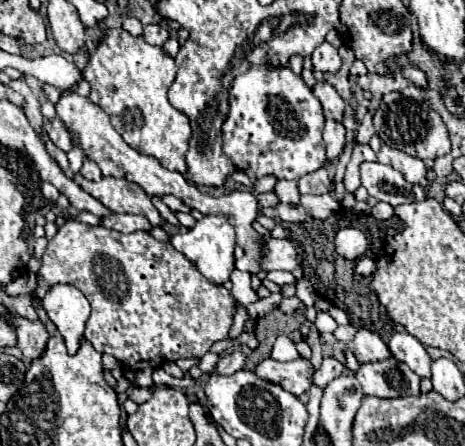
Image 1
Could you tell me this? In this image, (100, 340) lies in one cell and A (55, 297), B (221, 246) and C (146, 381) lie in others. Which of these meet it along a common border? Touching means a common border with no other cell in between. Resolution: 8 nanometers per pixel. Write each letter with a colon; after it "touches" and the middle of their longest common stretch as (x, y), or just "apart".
A: touches (81, 292)
B: touches (194, 265)
C: touches (144, 368)

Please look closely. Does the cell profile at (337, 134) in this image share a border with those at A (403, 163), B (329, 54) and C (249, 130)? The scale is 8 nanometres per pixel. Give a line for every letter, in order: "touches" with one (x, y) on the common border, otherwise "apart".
A: apart
B: apart
C: touches (324, 142)

